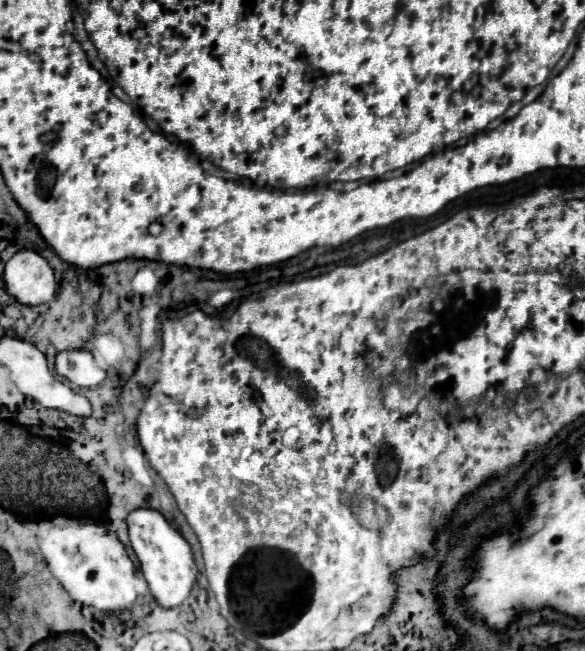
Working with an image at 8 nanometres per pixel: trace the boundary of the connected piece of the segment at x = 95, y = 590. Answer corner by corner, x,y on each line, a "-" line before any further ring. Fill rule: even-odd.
57,516
53,520
41,520
41,538
45,542
41,552
49,570
75,600
109,614
119,614
133,606
137,596
135,566
125,550
125,544
103,524

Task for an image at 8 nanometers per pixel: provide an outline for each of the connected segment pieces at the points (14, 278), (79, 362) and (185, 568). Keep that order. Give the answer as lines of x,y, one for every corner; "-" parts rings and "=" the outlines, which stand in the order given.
21,250
5,264
3,282
7,294
23,306
51,302
57,288
51,266
33,250
=
65,350
55,358
55,370
79,388
97,388
105,380
105,372
95,364
87,350
=
137,508
129,514
127,524
129,524
129,542
143,568
143,576
149,584
151,596
163,608
175,608
181,602
185,602
197,578
197,566
193,562
193,554
187,540
157,510

